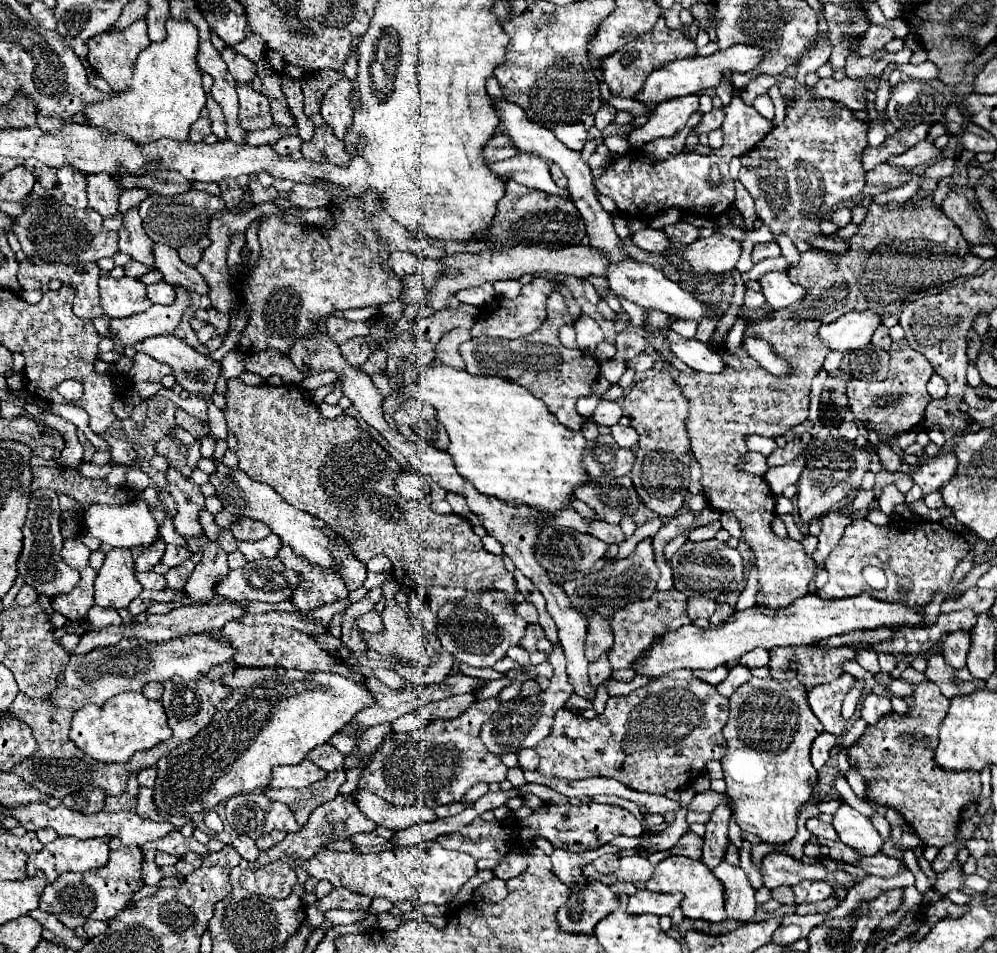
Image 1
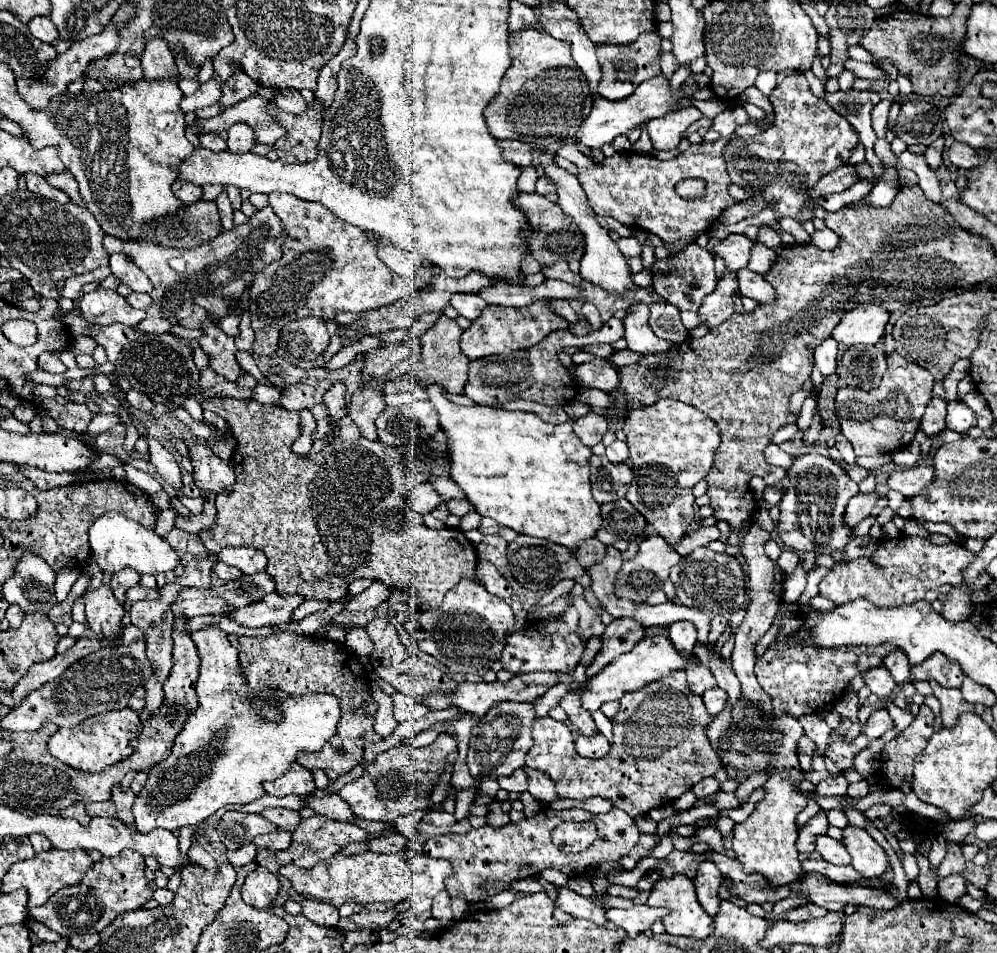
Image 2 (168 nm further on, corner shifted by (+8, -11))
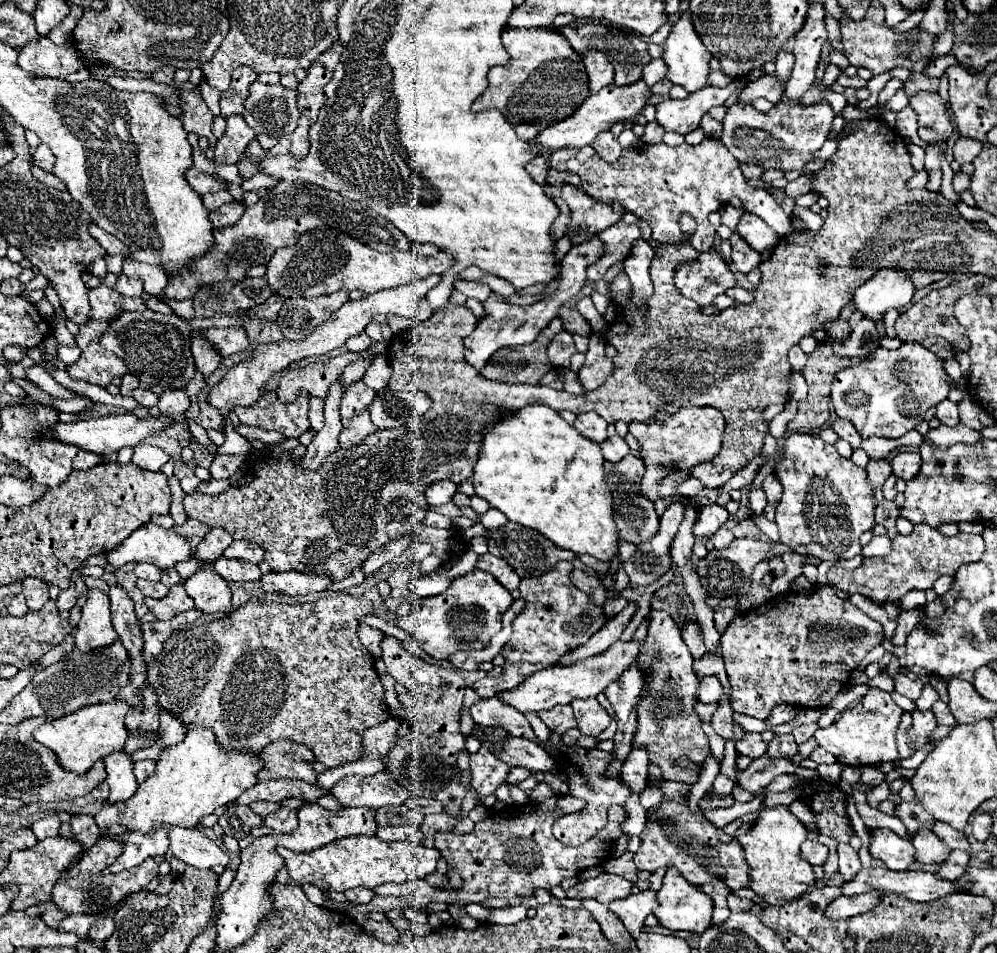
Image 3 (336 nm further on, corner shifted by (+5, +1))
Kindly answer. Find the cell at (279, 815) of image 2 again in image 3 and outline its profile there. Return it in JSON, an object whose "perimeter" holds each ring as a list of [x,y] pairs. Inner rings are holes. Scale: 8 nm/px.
{"perimeter":[[[259,800],[259,802],[251,804],[251,808],[253,808],[259,816],[263,816],[263,818],[265,818],[267,814],[281,810],[281,804],[277,804],[277,802],[267,802],[267,800]]]}

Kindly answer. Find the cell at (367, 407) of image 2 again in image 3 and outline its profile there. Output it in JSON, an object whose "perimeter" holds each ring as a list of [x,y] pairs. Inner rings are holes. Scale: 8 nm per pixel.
{"perimeter":[[[361,410],[361,414],[349,418],[349,420],[343,420],[343,430],[339,434],[339,446],[341,448],[349,448],[349,446],[355,446],[359,444],[367,434],[378,430],[376,426],[373,426],[373,422],[369,420],[369,410]]]}

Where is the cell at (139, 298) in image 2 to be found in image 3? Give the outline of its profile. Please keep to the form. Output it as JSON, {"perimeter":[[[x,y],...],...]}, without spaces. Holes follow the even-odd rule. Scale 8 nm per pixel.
{"perimeter":[[[119,276],[115,290],[121,292],[123,296],[141,296],[143,294],[143,282],[135,280],[135,278],[127,278],[127,276]]]}

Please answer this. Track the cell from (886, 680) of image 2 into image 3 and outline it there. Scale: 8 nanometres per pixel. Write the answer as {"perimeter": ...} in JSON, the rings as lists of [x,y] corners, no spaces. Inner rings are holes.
{"perimeter":[[[897,672],[897,674],[893,676],[893,680],[895,680],[895,690],[897,690],[899,694],[911,698],[913,702],[919,698],[921,688],[923,688],[923,682],[921,682],[921,680],[911,680],[911,678],[909,678],[907,674],[903,674],[903,672]]]}

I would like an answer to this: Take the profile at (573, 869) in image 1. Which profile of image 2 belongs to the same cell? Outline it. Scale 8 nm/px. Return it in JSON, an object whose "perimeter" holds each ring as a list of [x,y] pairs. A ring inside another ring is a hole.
{"perimeter":[[[562,888],[558,890],[558,900],[556,900],[556,906],[574,916],[574,918],[584,918],[584,920],[590,920],[598,926],[604,926],[606,924],[606,912],[604,908],[598,908],[590,898],[584,898],[584,896],[578,896],[576,892],[568,890],[568,888]]]}

